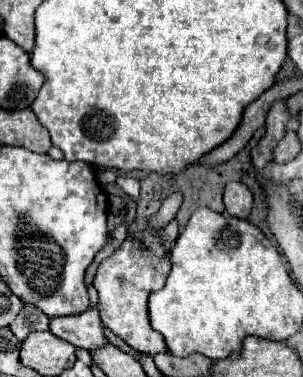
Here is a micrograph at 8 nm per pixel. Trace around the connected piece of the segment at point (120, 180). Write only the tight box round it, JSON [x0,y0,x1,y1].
[116,176,140,200]

